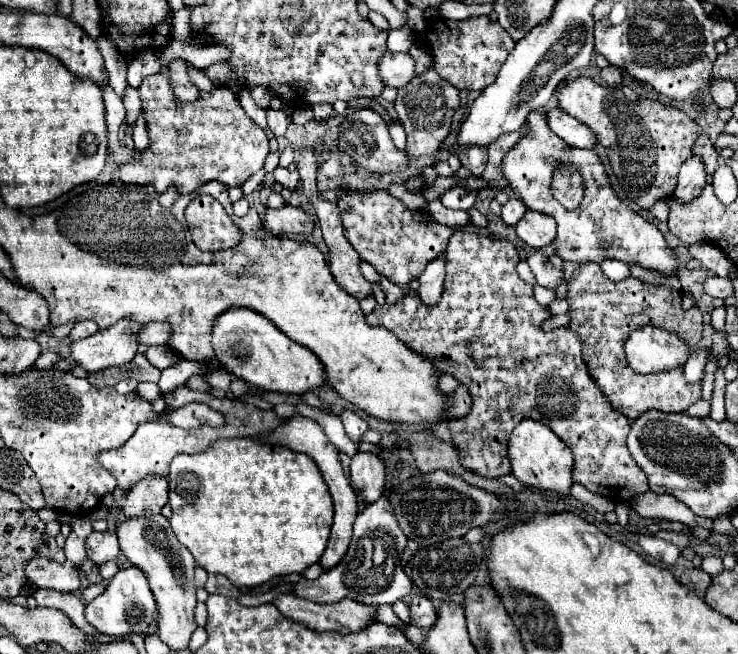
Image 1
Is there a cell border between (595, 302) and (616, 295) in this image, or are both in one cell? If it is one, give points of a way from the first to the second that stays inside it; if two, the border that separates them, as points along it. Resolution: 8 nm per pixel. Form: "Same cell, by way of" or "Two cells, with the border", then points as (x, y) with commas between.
Same cell, by way of (605, 296)

